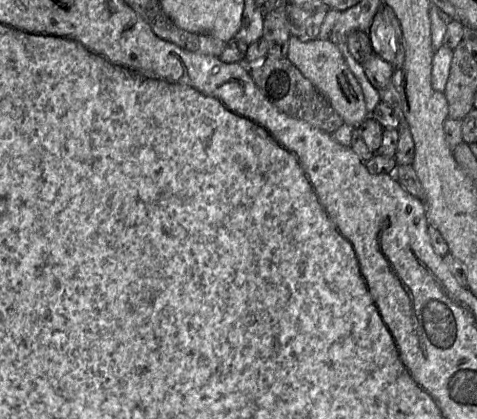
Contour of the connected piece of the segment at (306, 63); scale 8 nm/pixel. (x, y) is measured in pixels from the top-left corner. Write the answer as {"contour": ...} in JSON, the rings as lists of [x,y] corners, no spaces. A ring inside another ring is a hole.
{"contour":[[[295,36],[289,38],[287,59],[322,94],[345,124],[357,127],[371,116],[360,85],[347,66],[340,50],[331,41],[315,39],[303,42]]]}

